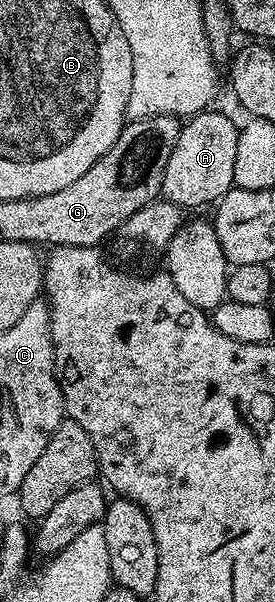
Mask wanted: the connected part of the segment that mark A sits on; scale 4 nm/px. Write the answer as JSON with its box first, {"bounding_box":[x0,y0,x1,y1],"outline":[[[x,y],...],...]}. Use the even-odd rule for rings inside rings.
{"bounding_box":[160,112,239,211],"outline":[[[213,112],[194,113],[182,124],[179,139],[175,139],[175,147],[171,150],[171,159],[167,159],[167,171],[163,171],[160,196],[185,211],[197,209],[200,205],[212,206],[228,189],[234,188],[239,125],[227,114]]]}

